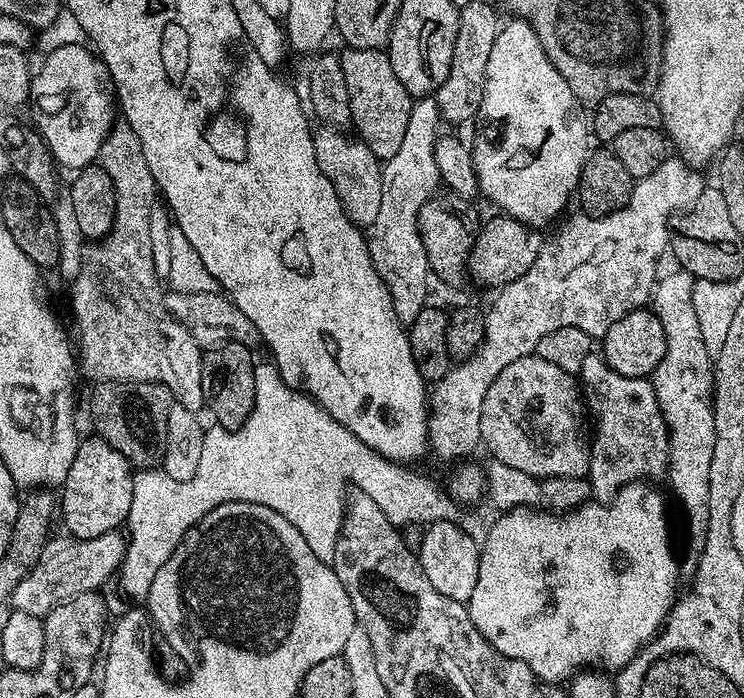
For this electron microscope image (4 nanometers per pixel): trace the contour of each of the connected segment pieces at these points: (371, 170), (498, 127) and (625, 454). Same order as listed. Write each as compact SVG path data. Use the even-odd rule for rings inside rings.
M336 126L317 127L312 133L312 141L314 142L314 158L318 158L318 166L322 174L330 178L334 186L334 194L338 194L346 214L362 230L371 228L374 218L378 218L378 209L382 202L382 178L384 177L382 161L372 153L370 146L366 146L355 135L347 136L344 130Z
M512 18L509 21L509 24L507 21L501 27L499 34L494 38L494 46L490 50L490 62L486 62L482 106L480 107L476 138L471 145L472 157L474 158L474 170L480 183L482 196L485 196L488 200L493 200L500 207L497 209L503 215L513 216L514 219L521 220L523 224L527 224L529 228L540 230L543 229L543 224L550 223L567 206L568 199L570 201L573 199L576 187L580 181L580 175L582 174L582 166L590 155L590 147L588 148L590 124L586 119L586 112L580 103L580 99L574 94L574 90L570 90L570 86L566 86L566 78L562 78L562 74L558 74L558 70L554 70L546 50L542 50L542 46L538 42L538 34L534 34L534 30L525 20Z
M593 354L582 362L582 370L578 373L578 383L582 389L582 400L586 405L587 411L590 413L590 420L596 423L596 437L593 435L590 440L590 466L588 467L588 475L586 477L589 484L592 486L592 495L597 501L610 502L616 495L619 494L621 488L627 487L628 484L637 482L652 482L655 476L663 477L668 470L668 427L664 421L662 410L658 406L658 398L656 391L652 388L652 381L648 378L626 378L622 374L618 374L613 368L605 362L603 355Z

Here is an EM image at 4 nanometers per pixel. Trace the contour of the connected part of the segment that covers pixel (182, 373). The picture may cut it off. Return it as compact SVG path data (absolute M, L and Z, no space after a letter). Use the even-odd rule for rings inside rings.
M116 118L112 121L108 137L104 140L104 145L100 147L98 163L101 168L110 174L114 182L116 191L116 217L112 223L112 231L99 241L95 246L89 247L84 254L84 265L78 274L75 283L80 288L72 284L70 296L72 297L72 312L76 315L76 328L80 331L80 350L78 346L78 366L84 370L85 374L92 379L92 382L103 382L106 380L129 380L130 382L150 382L151 384L165 384L172 391L172 399L175 403L186 406L186 410L199 413L204 408L204 395L202 394L202 382L200 381L200 357L202 355L201 345L189 334L184 326L172 319L164 309L162 299L162 284L156 279L154 274L154 254L150 251L150 210L158 203L158 189L154 182L154 174L150 174L150 166L146 166L146 154L142 154L142 142L138 142L138 134L130 126L130 122L123 118Z

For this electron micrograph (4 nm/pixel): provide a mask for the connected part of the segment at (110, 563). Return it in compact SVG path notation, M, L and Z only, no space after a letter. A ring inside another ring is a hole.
M119 531L85 540L63 539L49 539L36 565L28 571L26 578L22 578L22 582L18 582L10 603L15 611L43 618L55 604L61 604L83 592L100 590L111 576L113 579L124 560L126 540Z

